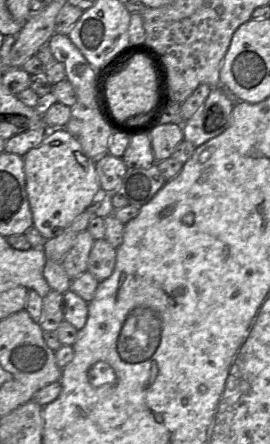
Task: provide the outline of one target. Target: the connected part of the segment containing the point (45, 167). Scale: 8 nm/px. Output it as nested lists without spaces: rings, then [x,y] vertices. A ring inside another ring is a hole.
[[[66,128],[49,130],[41,144],[28,151],[23,159],[33,226],[41,233],[44,240],[59,236],[102,193],[96,163]]]

